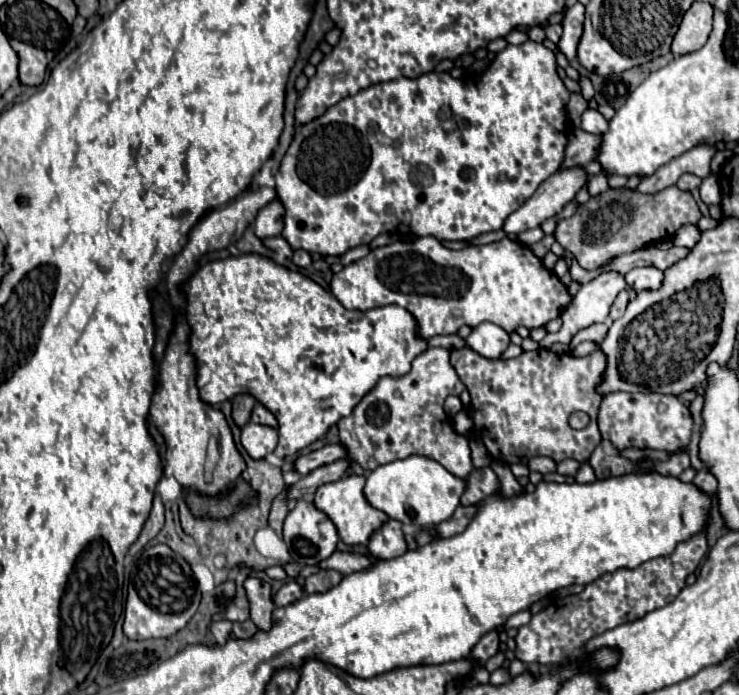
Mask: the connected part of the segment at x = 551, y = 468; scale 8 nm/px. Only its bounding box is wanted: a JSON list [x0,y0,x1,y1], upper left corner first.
[529,458,556,474]

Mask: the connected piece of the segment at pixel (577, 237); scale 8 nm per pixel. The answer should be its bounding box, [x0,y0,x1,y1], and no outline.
[557,186,701,270]

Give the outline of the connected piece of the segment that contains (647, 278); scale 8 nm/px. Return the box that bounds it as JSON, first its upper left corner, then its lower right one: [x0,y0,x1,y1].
[625,268,663,292]

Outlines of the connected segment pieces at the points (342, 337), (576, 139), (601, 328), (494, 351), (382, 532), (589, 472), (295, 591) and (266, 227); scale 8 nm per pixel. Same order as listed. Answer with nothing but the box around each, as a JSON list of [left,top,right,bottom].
[[181,254,427,456],[561,130,599,170],[569,322,609,348],[465,322,509,360],[367,520,407,558],[575,462,595,484],[273,580,303,606],[253,200,283,238]]

